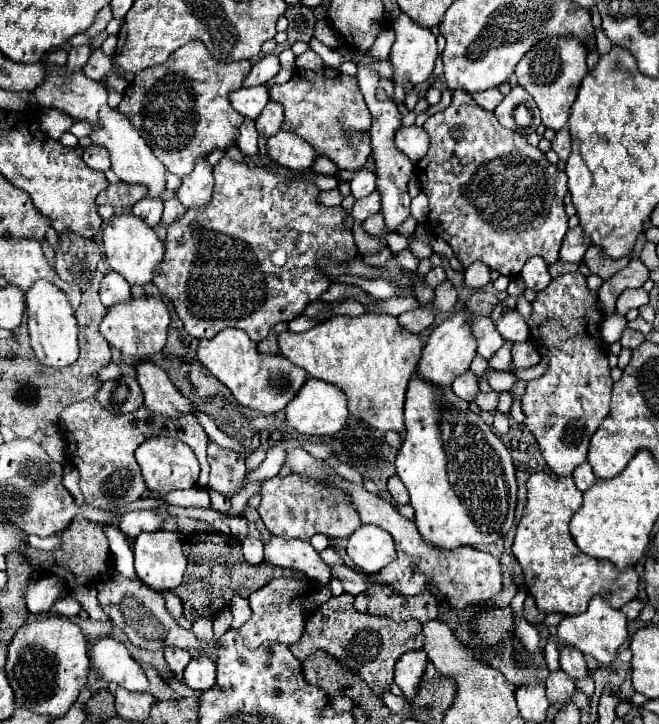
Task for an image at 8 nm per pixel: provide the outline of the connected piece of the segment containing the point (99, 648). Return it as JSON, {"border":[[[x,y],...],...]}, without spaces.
{"border":[[[100,639],[90,651],[92,669],[106,681],[112,681],[128,691],[148,691],[144,669],[128,655],[126,647],[114,639]]]}

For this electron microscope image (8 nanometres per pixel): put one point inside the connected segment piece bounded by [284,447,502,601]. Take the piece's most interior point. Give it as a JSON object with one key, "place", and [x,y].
{"place":[464,574]}

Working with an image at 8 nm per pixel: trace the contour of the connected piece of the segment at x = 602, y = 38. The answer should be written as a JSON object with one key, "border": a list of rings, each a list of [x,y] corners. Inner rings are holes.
{"border":[[[602,27],[596,29],[596,49],[598,49],[598,53],[600,53],[600,55],[602,55],[602,53],[608,53],[610,47],[612,47],[612,43],[610,43],[608,35],[604,33],[604,29],[602,29]]]}

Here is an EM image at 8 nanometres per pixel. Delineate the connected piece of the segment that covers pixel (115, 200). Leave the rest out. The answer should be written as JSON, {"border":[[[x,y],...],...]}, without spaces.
{"border":[[[120,181],[120,183],[108,185],[108,189],[104,189],[96,197],[96,203],[98,205],[112,205],[114,209],[128,209],[136,201],[144,199],[146,195],[148,195],[148,189],[144,189],[142,185],[130,185],[130,183]]]}

